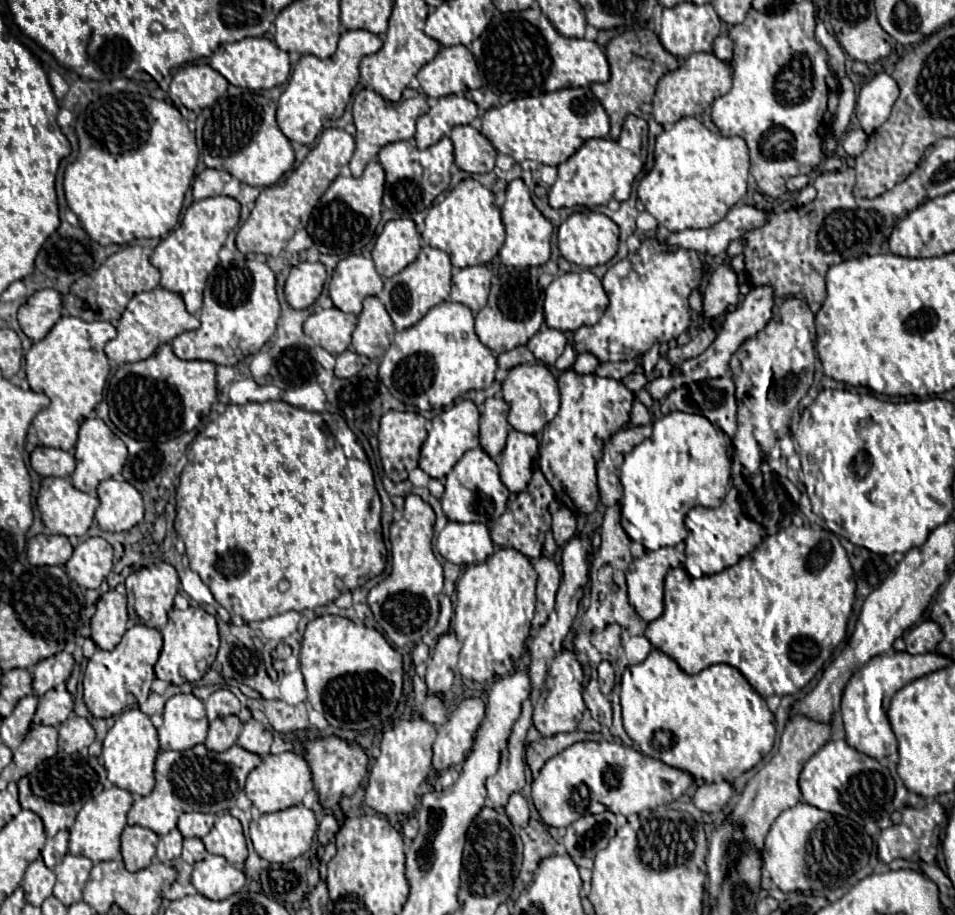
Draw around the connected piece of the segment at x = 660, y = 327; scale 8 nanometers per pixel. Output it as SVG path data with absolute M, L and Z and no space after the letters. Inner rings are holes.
M658 238L642 240L640 248L616 262L602 278L610 298L602 320L596 326L582 326L574 334L578 354L594 354L600 362L628 362L646 354L654 344L678 338L692 324L688 298L702 284L702 260L688 248L670 250Z

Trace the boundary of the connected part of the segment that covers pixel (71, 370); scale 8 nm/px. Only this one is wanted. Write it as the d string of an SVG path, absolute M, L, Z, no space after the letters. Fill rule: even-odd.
M62 316L44 340L32 344L26 354L26 378L34 392L44 392L50 398L50 406L38 412L32 422L44 446L74 452L80 424L102 400L110 374L104 346L112 338L116 338L116 328L110 322L84 322L74 316Z

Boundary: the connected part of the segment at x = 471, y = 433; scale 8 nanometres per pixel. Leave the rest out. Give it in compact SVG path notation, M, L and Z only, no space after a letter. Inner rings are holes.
M460 400L452 408L438 414L432 420L432 430L428 432L428 438L422 446L420 468L436 480L446 478L448 472L454 468L454 464L462 458L462 454L466 450L478 448L478 418L480 418L480 412L478 412L476 404L470 400Z

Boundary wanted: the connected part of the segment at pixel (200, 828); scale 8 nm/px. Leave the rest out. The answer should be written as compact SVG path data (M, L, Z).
M190 812L182 814L178 820L178 830L182 832L184 838L204 838L214 824L212 814L202 814L202 812Z

